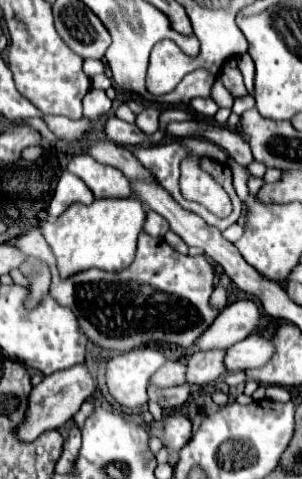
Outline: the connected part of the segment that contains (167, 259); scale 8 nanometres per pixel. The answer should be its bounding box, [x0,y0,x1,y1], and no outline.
[16,229,220,351]

